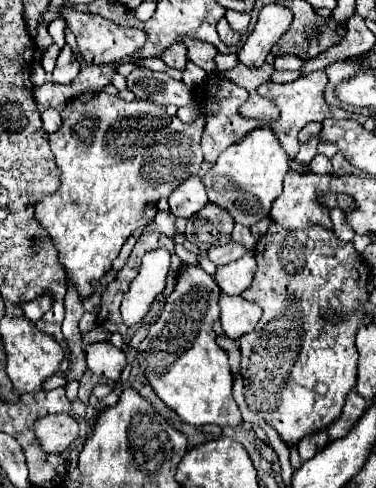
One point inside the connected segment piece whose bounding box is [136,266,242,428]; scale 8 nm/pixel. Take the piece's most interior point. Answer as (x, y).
(189, 372)

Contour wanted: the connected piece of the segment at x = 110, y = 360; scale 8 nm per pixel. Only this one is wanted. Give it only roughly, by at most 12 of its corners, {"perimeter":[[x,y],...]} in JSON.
{"perimeter":[[110,342],[84,346],[88,370],[120,380],[126,354]]}

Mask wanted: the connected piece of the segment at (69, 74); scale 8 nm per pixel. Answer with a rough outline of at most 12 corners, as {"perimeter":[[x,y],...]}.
{"perimeter":[[66,44],[58,54],[52,78],[70,84],[78,76],[80,62]]}

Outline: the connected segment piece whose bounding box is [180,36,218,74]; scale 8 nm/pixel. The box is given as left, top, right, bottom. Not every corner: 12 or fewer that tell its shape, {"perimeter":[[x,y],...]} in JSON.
{"perimeter":[[200,40],[180,42],[186,46],[188,58],[208,74],[216,72],[212,44]]}

